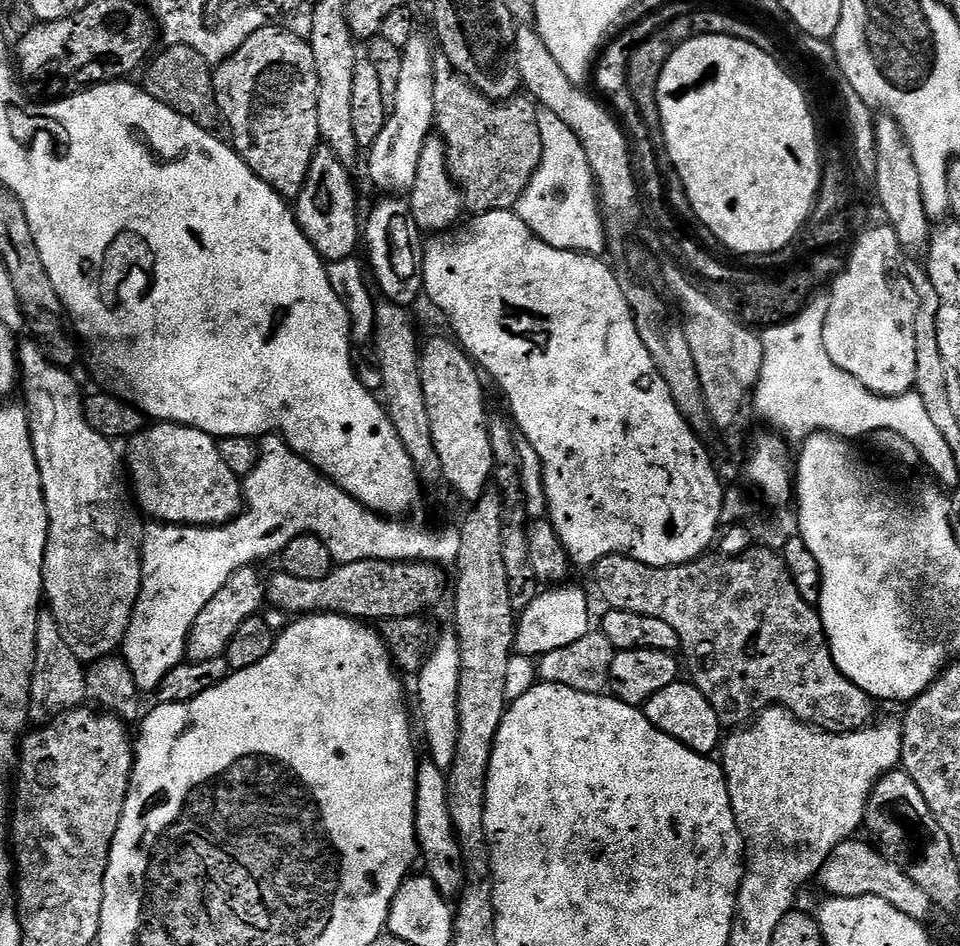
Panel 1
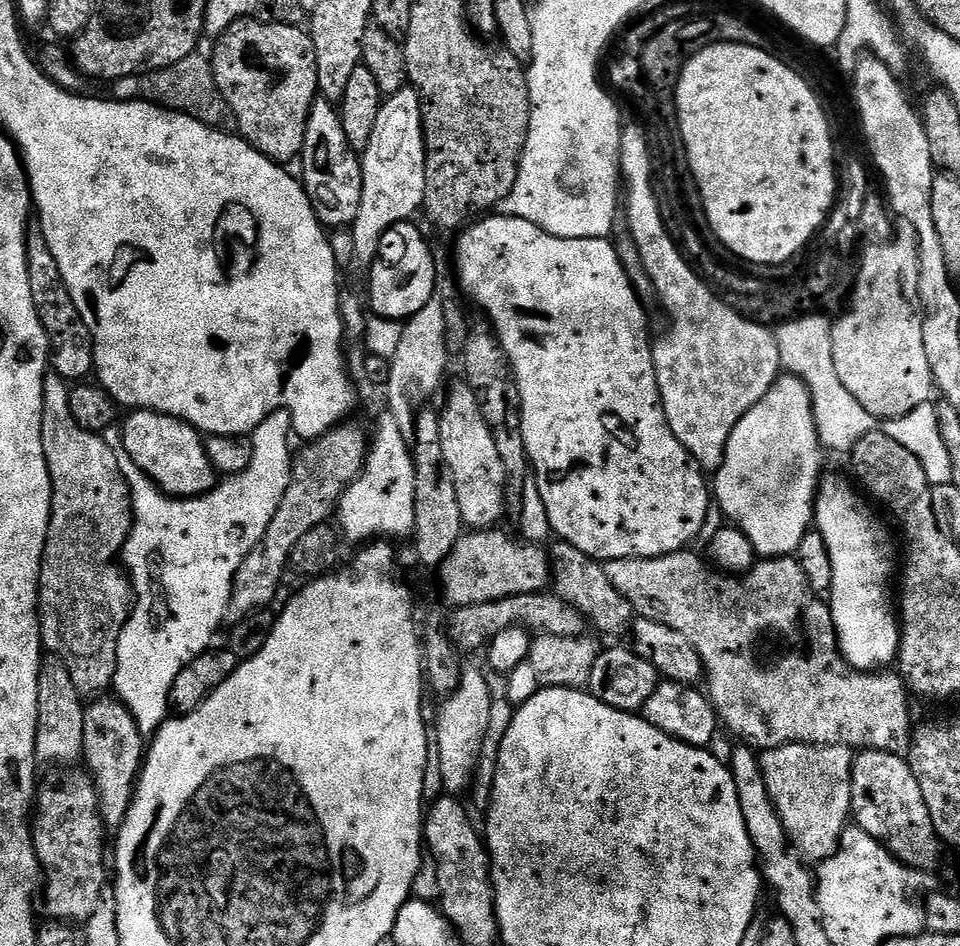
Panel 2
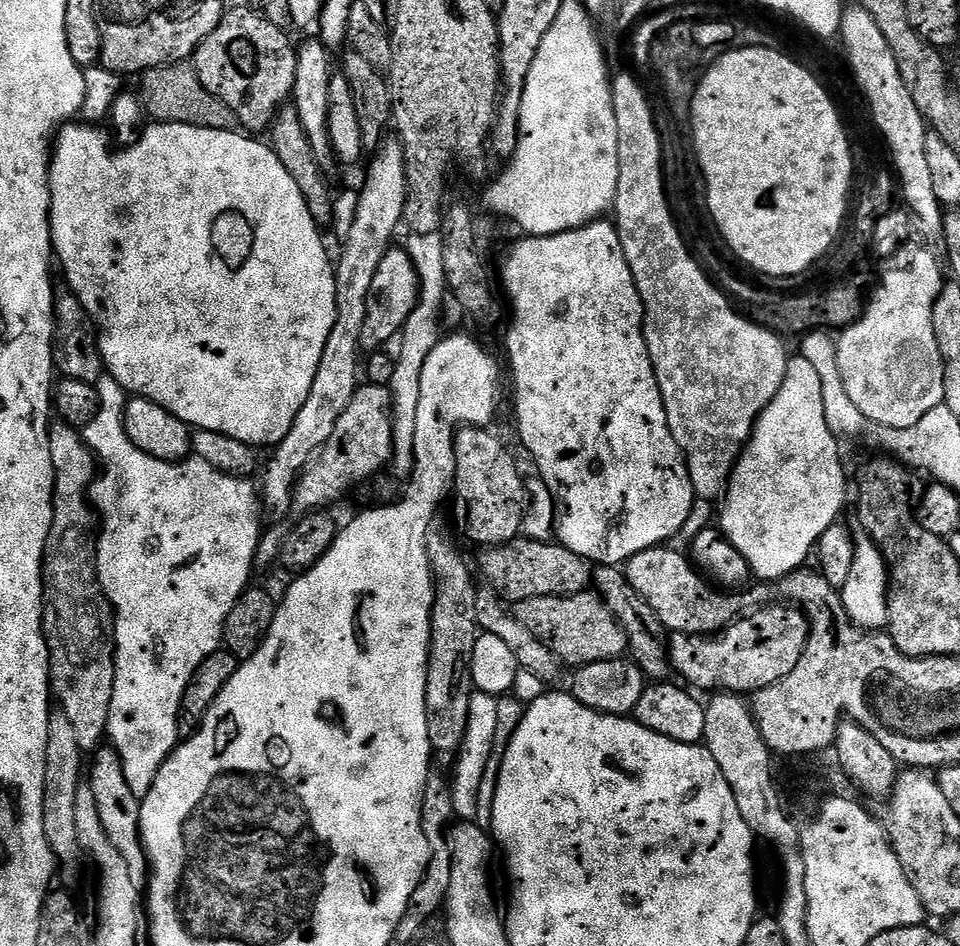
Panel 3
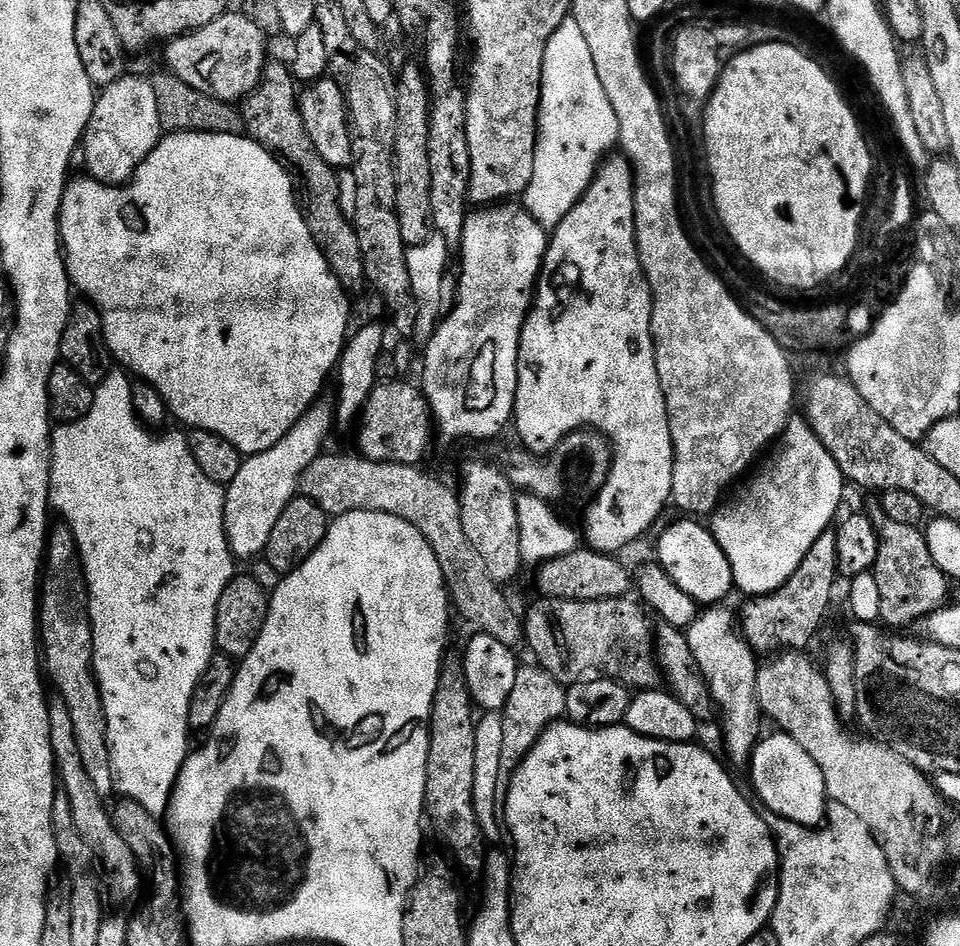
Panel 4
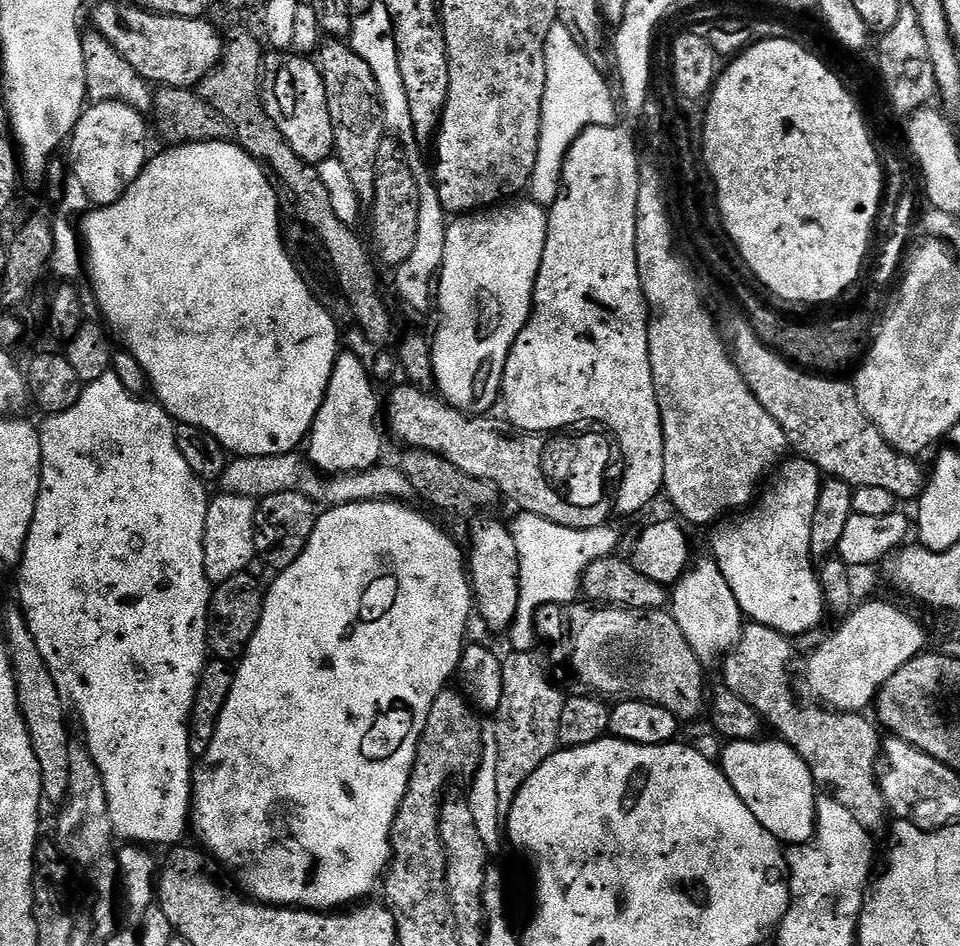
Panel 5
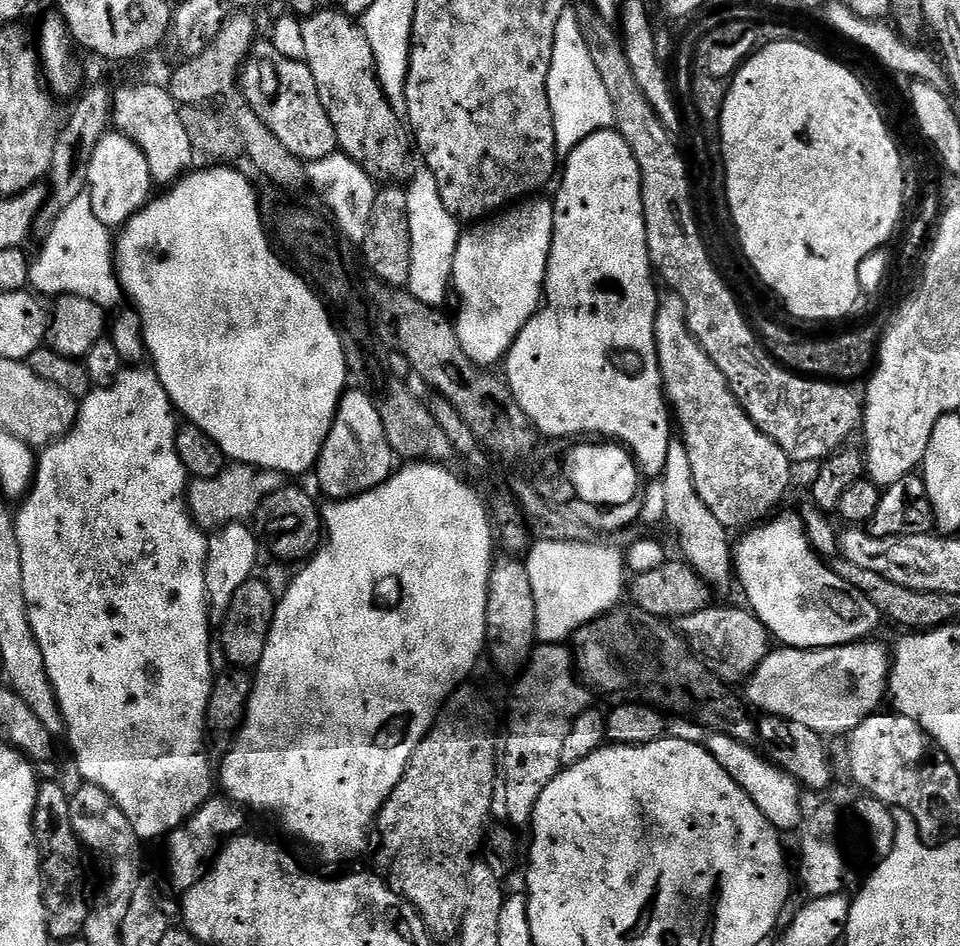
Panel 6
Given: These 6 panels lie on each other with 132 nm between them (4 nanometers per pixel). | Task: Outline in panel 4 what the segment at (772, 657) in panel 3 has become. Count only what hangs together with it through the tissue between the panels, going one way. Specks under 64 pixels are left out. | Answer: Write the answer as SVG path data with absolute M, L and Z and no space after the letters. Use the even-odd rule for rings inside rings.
M835 531L823 532L818 538L818 542L814 542L814 546L810 546L806 550L806 558L799 564L798 570L778 591L764 596L757 596L746 602L748 604L742 614L740 613L740 632L744 639L748 641L748 644L751 645L754 652L758 654L763 654L763 652L768 652L764 654L774 654L779 650L803 651L807 649L806 646L811 642L826 616L832 600L834 584L836 580L838 581L838 573L836 571L837 554L838 540Z

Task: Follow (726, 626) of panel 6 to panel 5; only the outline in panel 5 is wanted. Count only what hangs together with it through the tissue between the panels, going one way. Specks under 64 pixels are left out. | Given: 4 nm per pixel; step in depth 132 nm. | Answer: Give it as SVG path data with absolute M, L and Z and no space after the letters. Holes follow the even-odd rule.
M745 623L740 641L723 657L722 682L730 690L734 690L738 698L746 698L746 702L750 702L754 710L758 710L765 725L773 724L780 731L779 739L804 758L812 768L813 778L821 789L829 788L832 791L829 793L834 799L842 802L842 806L846 806L846 810L850 810L850 814L854 814L854 818L858 818L858 822L862 822L864 828L876 830L883 822L884 815L888 816L890 812L888 803L884 800L878 770L876 772L876 759L880 760L882 756L882 736L876 733L877 725L871 719L868 721L867 715L858 712L837 712L827 706L807 708L806 705L800 704L795 690L792 689L792 644L793 641L789 637L783 636L770 626Z

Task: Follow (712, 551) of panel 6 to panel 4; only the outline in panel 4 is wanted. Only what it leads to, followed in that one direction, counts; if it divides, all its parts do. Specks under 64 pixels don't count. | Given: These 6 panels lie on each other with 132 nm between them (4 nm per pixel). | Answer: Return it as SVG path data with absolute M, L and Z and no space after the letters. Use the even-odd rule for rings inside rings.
M724 606L705 607L703 611L697 615L696 620L688 625L686 635L688 637L690 650L694 653L694 662L698 662L698 670L702 670L704 681L708 683L708 689L712 695L712 703L716 706L718 721L720 720L720 728L724 731L724 748L728 751L729 761L727 760L727 763L729 765L747 765L756 745L762 739L762 731L760 732L762 713L760 711L760 703L756 697L757 653L753 651L751 645L748 644L748 641L746 641L738 631L737 617L735 615L732 617L731 614L724 609Z

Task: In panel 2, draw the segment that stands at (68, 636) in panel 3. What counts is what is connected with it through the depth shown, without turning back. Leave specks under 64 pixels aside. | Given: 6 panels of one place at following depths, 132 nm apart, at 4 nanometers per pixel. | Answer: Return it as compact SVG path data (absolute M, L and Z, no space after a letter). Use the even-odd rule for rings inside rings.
M55 374L44 377L44 409L42 410L42 446L46 454L46 466L50 470L52 479L52 517L48 527L46 546L40 563L40 638L43 647L51 655L58 657L64 663L66 670L70 670L70 678L78 690L81 698L100 698L104 692L113 687L116 679L116 663L118 662L118 638L126 626L128 616L132 613L134 593L132 581L128 579L128 573L118 563L118 557L123 553L124 544L128 541L128 535L132 529L132 492L128 489L126 478L118 466L118 452L104 441L103 435L88 432L78 422L74 422L74 414L70 414L70 384Z

